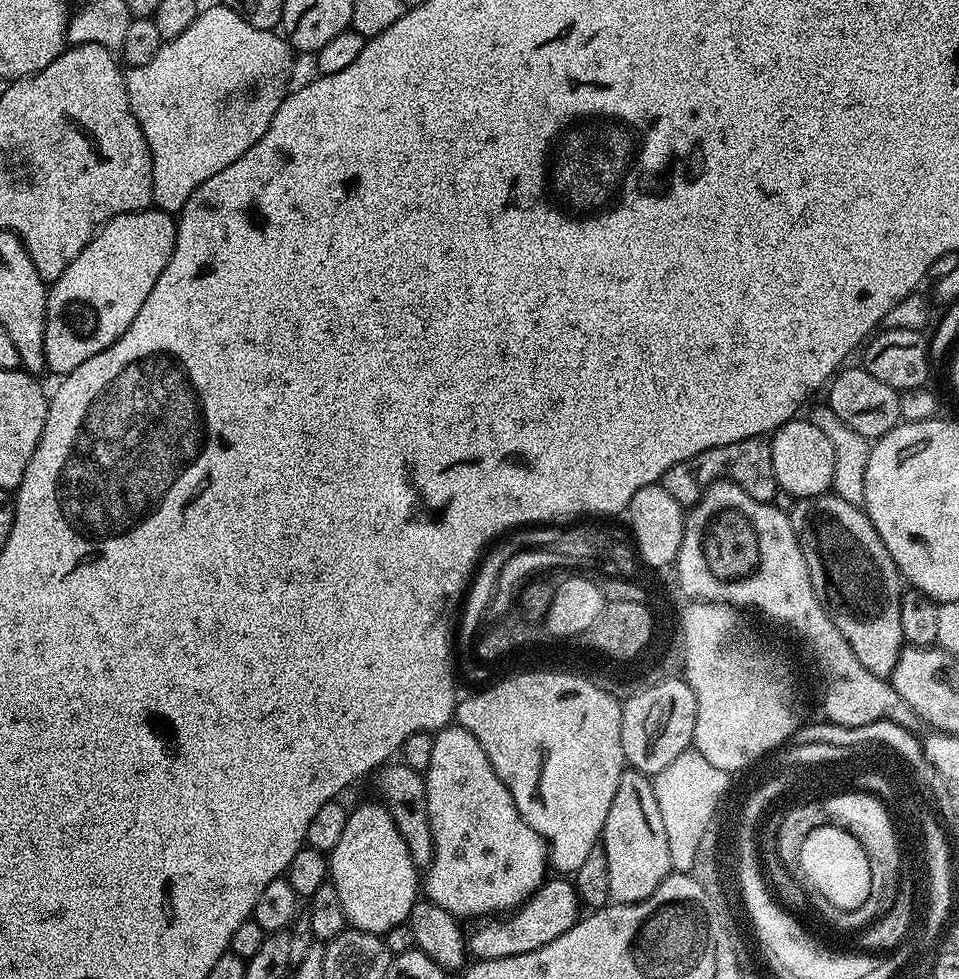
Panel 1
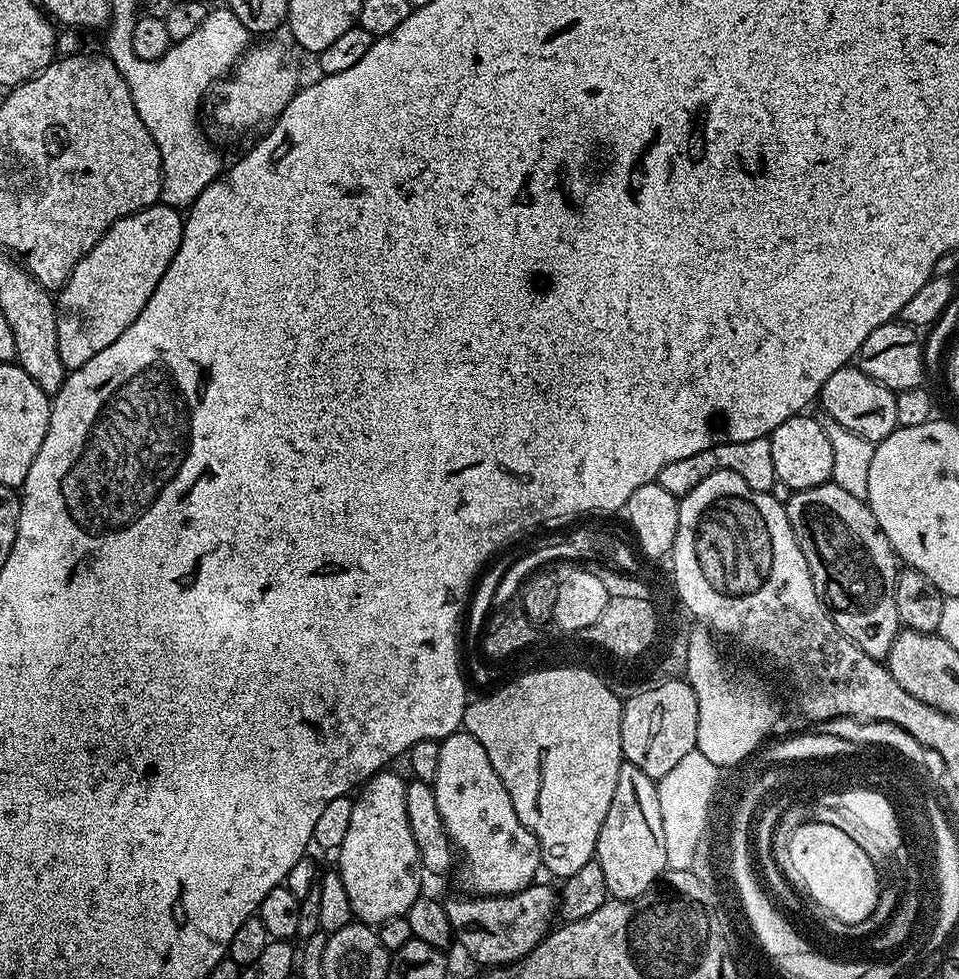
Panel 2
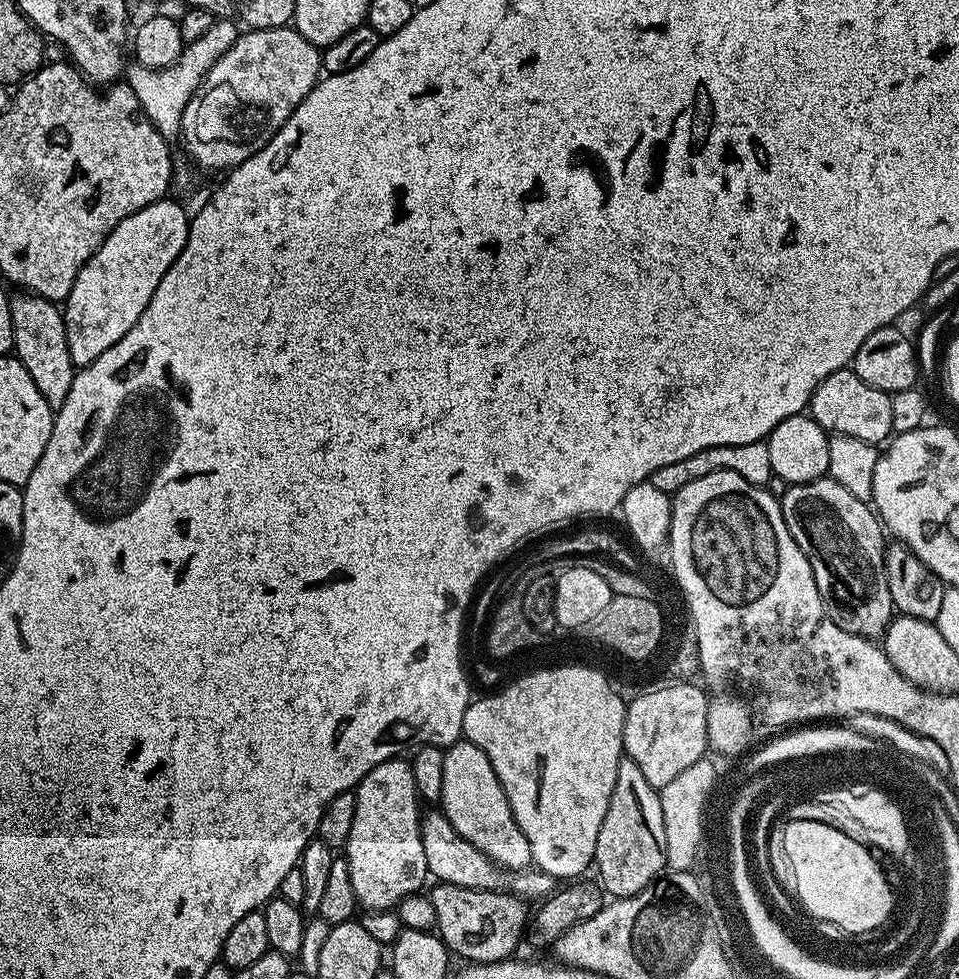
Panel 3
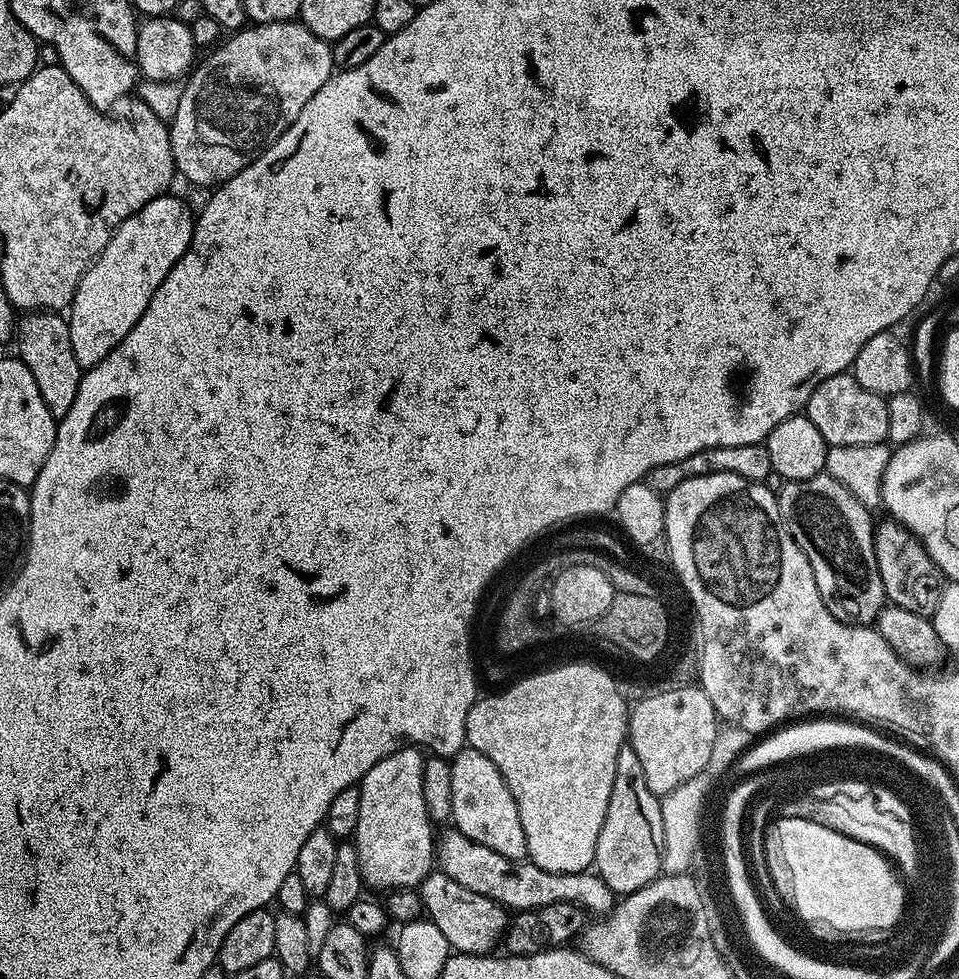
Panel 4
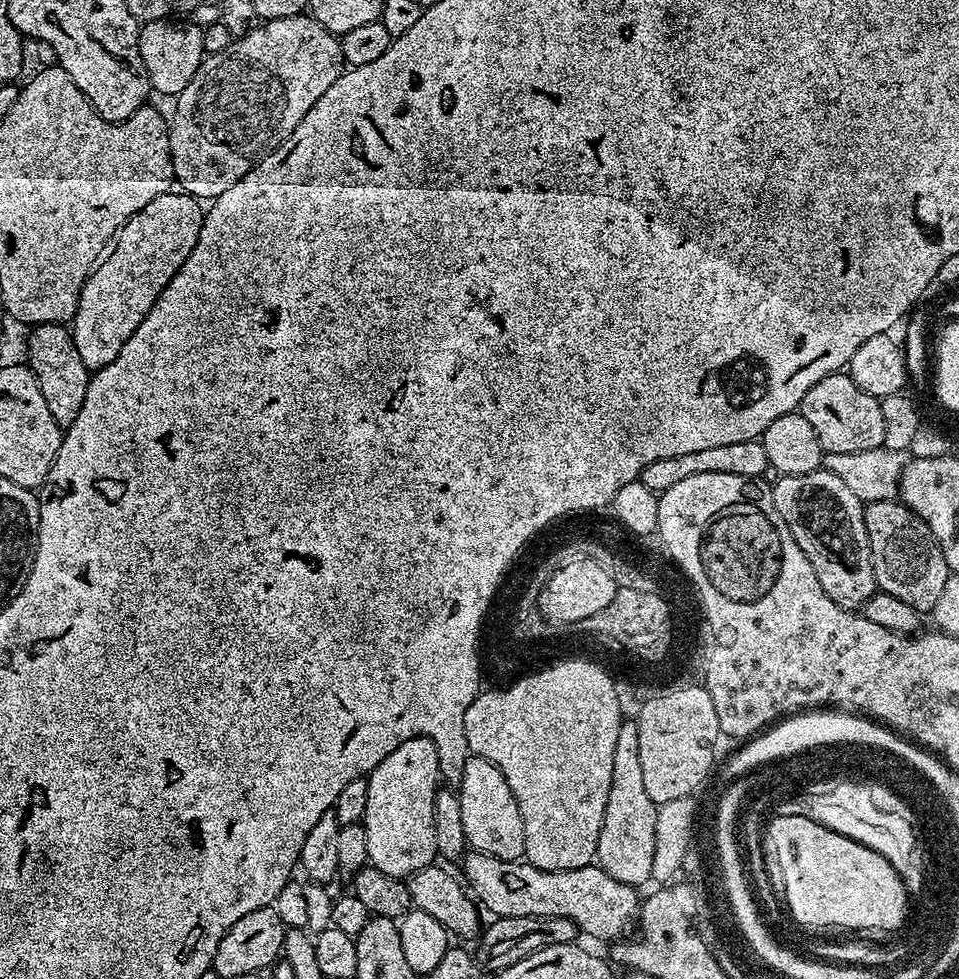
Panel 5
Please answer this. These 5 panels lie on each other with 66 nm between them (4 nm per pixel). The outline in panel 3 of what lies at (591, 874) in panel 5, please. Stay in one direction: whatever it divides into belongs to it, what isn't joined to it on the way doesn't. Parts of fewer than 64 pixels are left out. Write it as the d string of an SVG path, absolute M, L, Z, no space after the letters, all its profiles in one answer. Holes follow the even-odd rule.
M425 811L420 817L422 846L426 849L426 866L428 875L433 881L442 884L453 884L463 888L477 888L488 892L510 892L525 902L539 901L556 891L558 881L555 876L539 870L505 870L495 864L489 856L482 854L478 846L466 842L454 830L454 826L444 816L443 811Z

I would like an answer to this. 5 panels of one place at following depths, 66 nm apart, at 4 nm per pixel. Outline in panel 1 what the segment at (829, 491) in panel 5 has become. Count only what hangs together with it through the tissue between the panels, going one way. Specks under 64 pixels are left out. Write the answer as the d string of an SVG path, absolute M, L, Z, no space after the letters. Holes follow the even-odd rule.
M834 494L797 499L795 504L800 516L792 516L794 534L798 538L798 546L802 546L802 554L806 554L806 570L810 570L810 582L814 586L814 594L818 594L818 602L822 602L826 614L830 614L834 626L842 630L842 638L846 638L850 650L854 650L854 658L858 658L858 662L862 662L870 674L891 677L904 644L900 626L904 588L901 574L890 558L878 530L874 530L863 507L853 506L846 502L846 498L838 498Z

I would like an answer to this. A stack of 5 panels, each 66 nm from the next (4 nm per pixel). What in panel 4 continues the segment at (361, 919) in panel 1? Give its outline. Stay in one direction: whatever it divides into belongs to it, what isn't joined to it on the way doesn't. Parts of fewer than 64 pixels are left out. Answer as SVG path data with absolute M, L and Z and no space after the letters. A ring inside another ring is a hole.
M402 746L392 752L382 762L369 768L358 787L362 794L361 809L358 813L358 826L354 843L358 850L358 864L362 870L362 878L369 889L397 888L415 889L431 872L434 871L434 825L426 810L426 794L424 793L424 765L426 756L419 747Z

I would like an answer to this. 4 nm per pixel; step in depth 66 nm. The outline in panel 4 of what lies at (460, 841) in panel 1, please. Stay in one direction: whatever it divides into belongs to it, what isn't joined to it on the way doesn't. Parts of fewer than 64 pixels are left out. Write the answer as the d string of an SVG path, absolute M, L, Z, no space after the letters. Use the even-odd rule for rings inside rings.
M467 746L457 756L451 757L450 763L451 823L468 840L490 846L490 850L511 860L523 861L528 855L528 847L526 834L522 830L522 818L518 818L518 806L502 774L498 774L498 766L494 766L486 754Z

